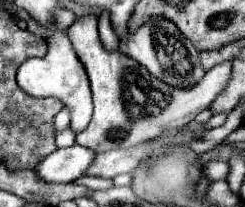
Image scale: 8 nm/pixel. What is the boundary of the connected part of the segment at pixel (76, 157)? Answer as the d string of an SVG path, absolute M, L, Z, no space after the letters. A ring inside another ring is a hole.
M81 145L57 149L35 167L35 173L45 183L71 183L85 173L93 157L95 153Z

